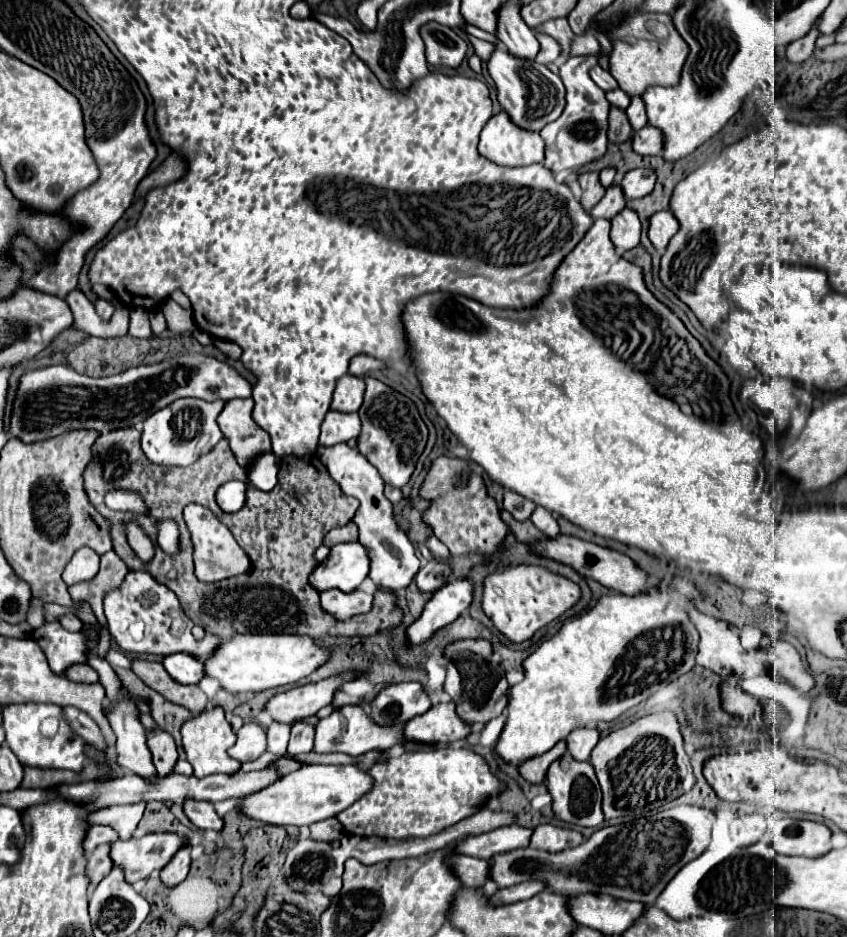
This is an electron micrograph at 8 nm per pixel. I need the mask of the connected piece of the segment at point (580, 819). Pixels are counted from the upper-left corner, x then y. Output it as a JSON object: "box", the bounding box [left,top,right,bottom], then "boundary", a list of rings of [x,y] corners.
{"box":[547,754,603,826],"boundary":[[[569,754],[561,756],[561,760],[555,760],[549,766],[547,788],[553,796],[553,812],[559,820],[567,824],[575,824],[575,826],[601,826],[603,824],[601,788],[589,762],[577,762]]]}

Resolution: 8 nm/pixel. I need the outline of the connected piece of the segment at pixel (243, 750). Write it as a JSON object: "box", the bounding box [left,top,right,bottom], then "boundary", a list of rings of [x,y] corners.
{"box":[227,722,267,762],"boundary":[[[247,722],[237,732],[237,742],[227,750],[239,762],[257,760],[267,748],[267,736],[257,722]]]}

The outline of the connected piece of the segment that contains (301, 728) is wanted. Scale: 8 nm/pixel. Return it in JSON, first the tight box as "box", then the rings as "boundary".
{"box":[287,722,315,756],"boundary":[[[295,722],[291,726],[291,738],[289,738],[289,748],[287,748],[291,756],[309,754],[313,750],[313,728],[315,726],[305,724],[305,722]]]}

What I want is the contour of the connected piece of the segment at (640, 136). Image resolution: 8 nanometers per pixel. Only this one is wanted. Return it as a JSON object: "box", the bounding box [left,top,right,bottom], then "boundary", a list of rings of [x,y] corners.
{"box":[633,124,665,156],"boundary":[[[647,124],[633,134],[633,150],[643,156],[661,156],[665,146],[665,136],[655,126]]]}

